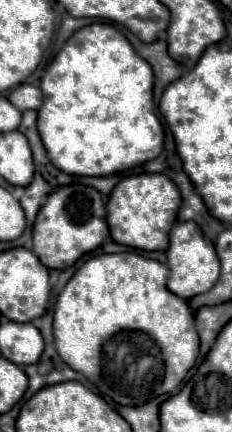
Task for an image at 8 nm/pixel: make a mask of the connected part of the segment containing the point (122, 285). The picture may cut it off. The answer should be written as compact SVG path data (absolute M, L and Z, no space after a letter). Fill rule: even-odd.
M105 253L87 259L57 297L53 333L59 357L119 405L143 405L175 391L199 355L193 311L185 299L167 289L167 277L167 265L155 259L137 253Z

